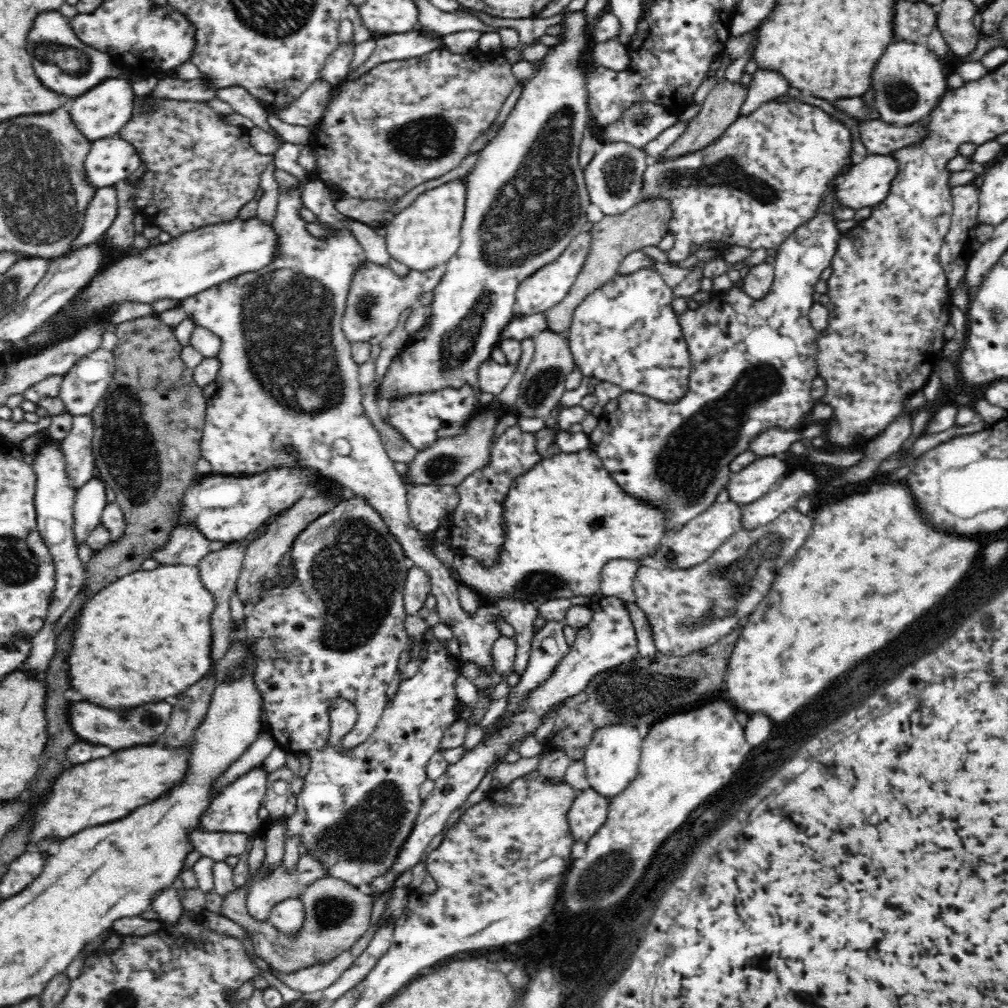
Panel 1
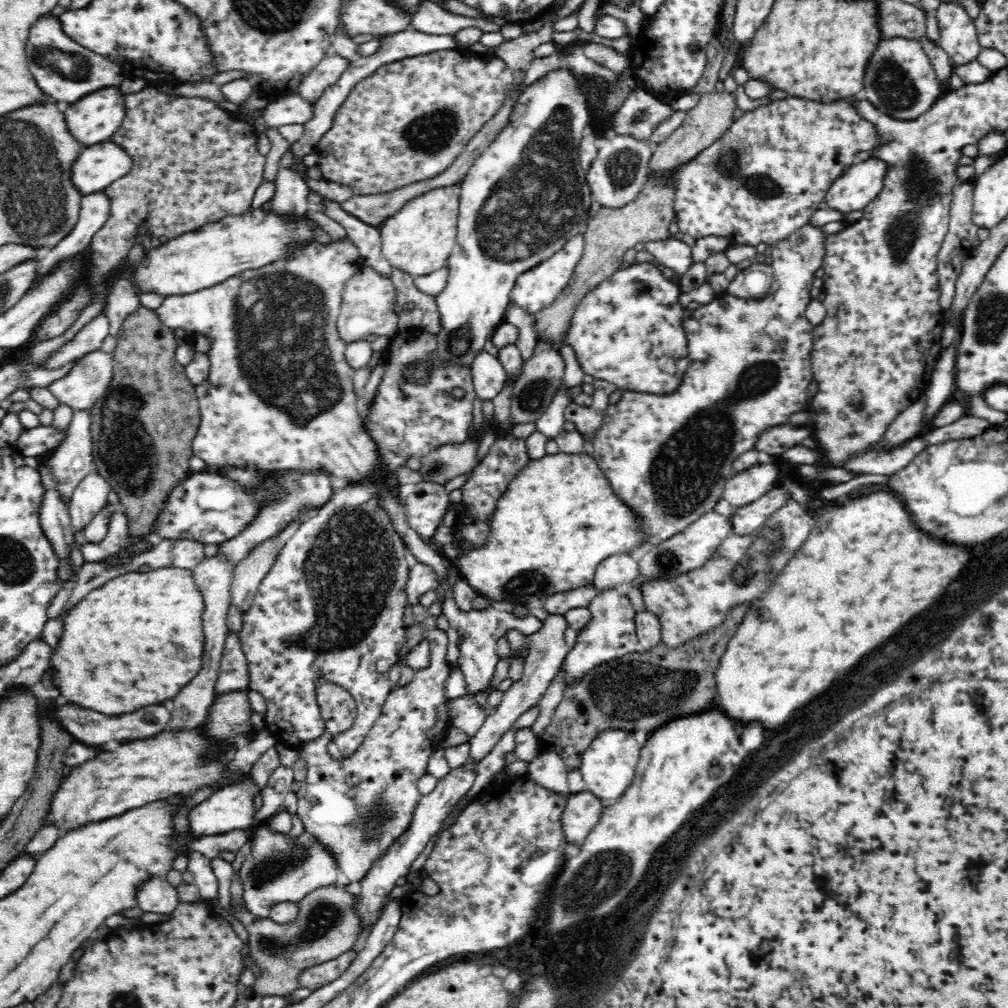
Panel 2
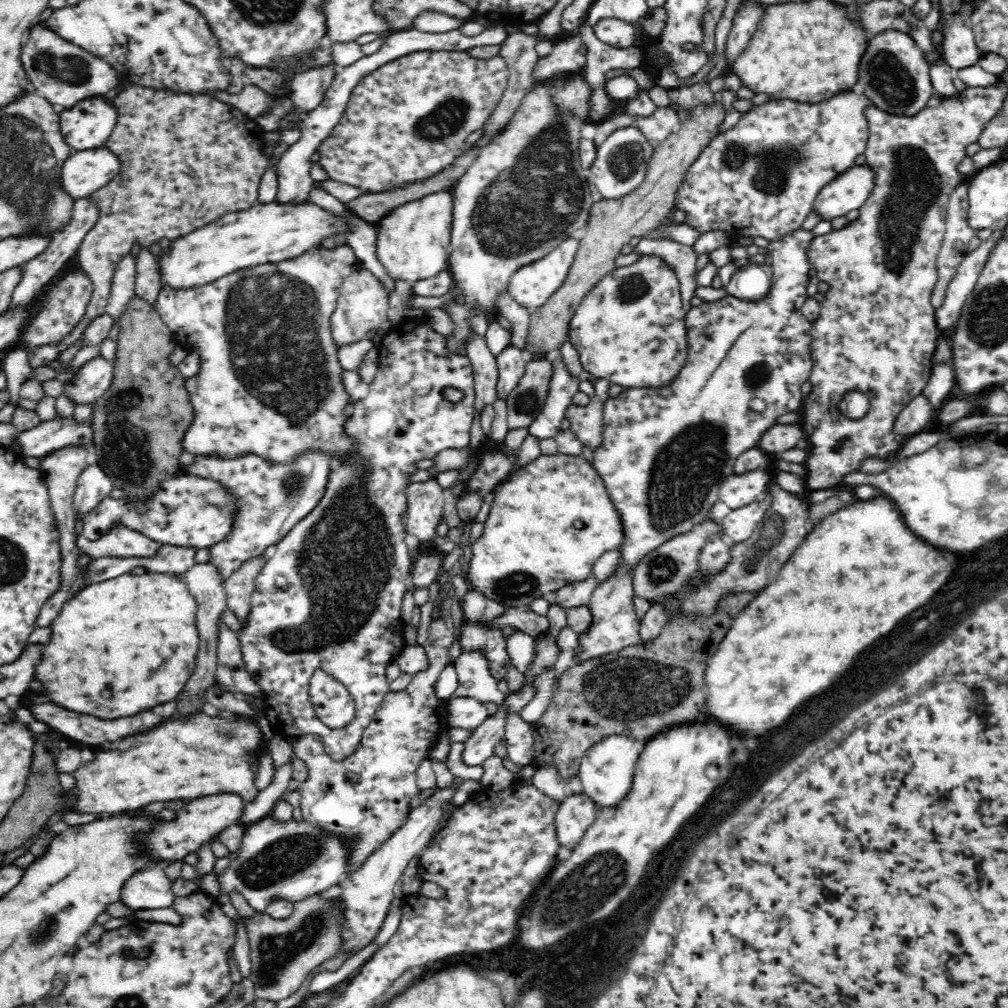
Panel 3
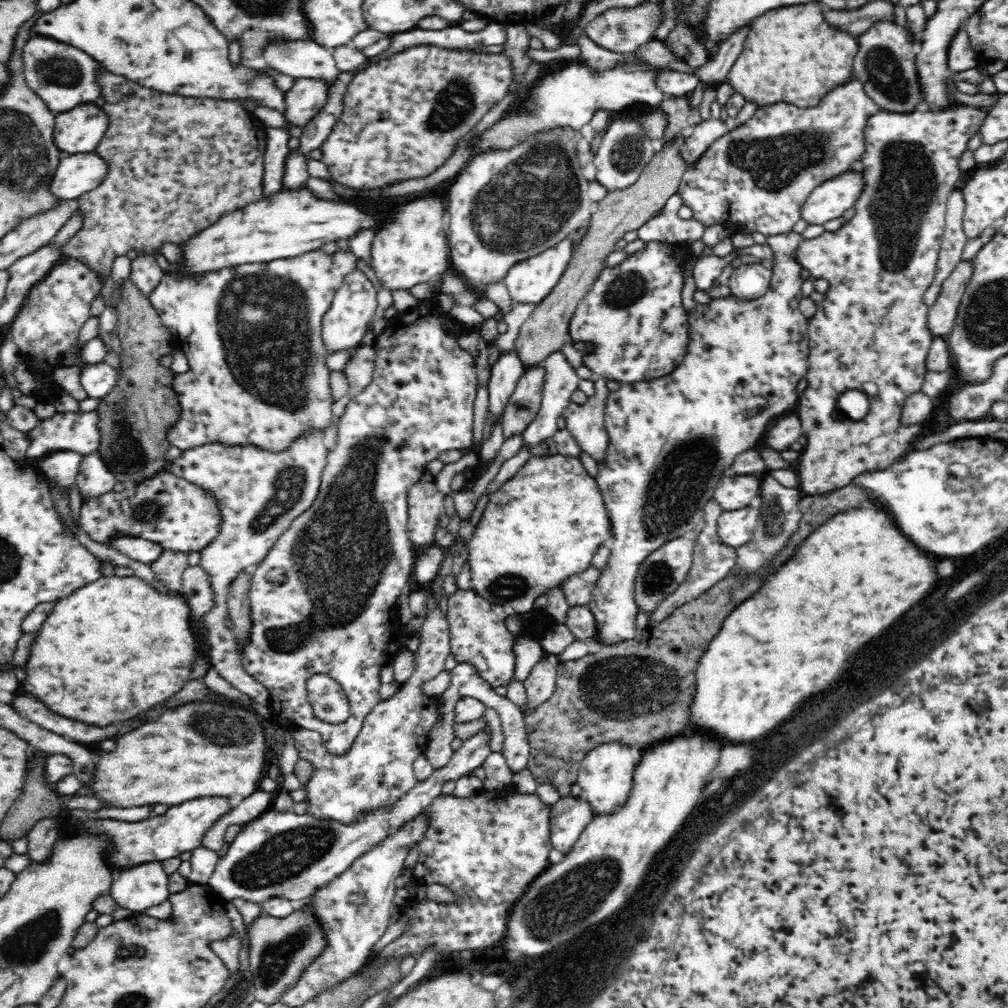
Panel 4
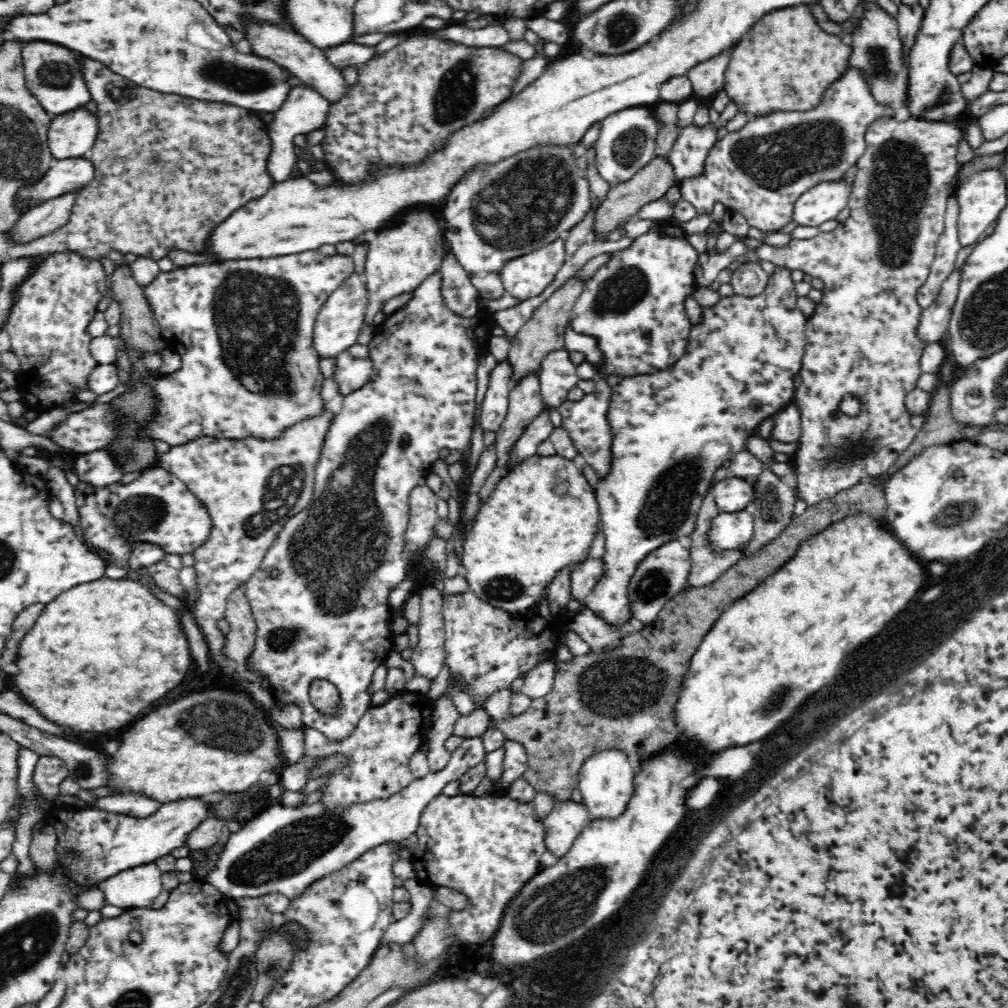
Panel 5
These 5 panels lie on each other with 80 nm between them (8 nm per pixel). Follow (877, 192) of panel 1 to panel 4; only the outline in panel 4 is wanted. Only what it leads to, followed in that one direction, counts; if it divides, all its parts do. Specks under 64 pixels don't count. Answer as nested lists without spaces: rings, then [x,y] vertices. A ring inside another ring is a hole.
[[[848,170],[823,182],[810,193],[801,207],[802,220],[810,225],[840,218],[856,204],[864,187],[863,171]]]

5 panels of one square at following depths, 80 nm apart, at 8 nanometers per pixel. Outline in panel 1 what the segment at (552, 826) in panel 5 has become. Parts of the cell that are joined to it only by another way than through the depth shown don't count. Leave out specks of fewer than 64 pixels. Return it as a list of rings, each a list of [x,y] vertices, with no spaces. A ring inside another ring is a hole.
[[[592,787],[578,791],[567,814],[572,836],[578,842],[588,842],[606,822],[610,799]]]

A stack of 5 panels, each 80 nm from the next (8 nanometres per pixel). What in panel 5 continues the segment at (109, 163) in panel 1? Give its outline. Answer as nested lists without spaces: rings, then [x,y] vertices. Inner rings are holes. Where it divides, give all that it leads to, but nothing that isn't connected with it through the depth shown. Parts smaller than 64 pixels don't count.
[[[85,156],[54,159],[53,164],[38,182],[19,190],[19,204],[26,200],[43,202],[65,194],[77,194],[92,182],[95,172],[94,163]]]

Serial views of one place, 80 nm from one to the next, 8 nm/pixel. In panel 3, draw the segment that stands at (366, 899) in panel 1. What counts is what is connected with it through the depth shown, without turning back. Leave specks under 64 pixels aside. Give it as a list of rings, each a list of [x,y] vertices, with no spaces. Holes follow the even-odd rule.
[[[321,892],[312,894],[304,900],[294,903],[294,910],[287,919],[275,919],[268,913],[254,913],[254,916],[243,917],[244,927],[249,938],[250,958],[252,970],[249,979],[255,986],[256,998],[278,1002],[294,994],[304,978],[312,972],[313,968],[320,966],[326,960],[338,956],[343,949],[343,908],[339,904],[339,896],[324,897]]]

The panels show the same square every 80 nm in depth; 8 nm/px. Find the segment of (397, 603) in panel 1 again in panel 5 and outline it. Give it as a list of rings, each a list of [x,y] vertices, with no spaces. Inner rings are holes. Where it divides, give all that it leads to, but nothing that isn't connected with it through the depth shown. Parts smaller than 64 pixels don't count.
[[[436,272],[436,274],[432,274],[430,278],[426,278],[424,282],[418,288],[413,290],[414,298],[410,300],[405,306],[403,306],[396,315],[392,315],[389,317],[388,322],[383,323],[378,328],[375,329],[373,339],[369,342],[369,353],[371,361],[373,362],[373,370],[372,376],[370,376],[370,382],[364,385],[362,388],[351,392],[349,395],[345,395],[344,402],[342,405],[342,410],[338,413],[337,416],[333,417],[331,420],[331,425],[327,430],[325,441],[322,445],[322,456],[319,458],[319,463],[317,466],[315,481],[314,481],[314,494],[310,504],[302,510],[302,512],[298,512],[296,516],[290,518],[288,522],[282,527],[282,530],[278,533],[278,536],[274,539],[273,545],[266,551],[265,557],[263,558],[262,564],[258,566],[258,568],[254,571],[254,574],[250,576],[249,580],[245,582],[245,595],[249,605],[251,606],[251,611],[256,621],[256,634],[255,634],[255,642],[254,642],[254,650],[248,654],[248,658],[246,658],[246,667],[248,669],[254,671],[256,675],[260,675],[260,680],[266,680],[269,686],[269,690],[272,693],[272,697],[274,697],[275,705],[296,705],[296,707],[300,707],[300,711],[302,711],[301,722],[303,723],[304,727],[318,730],[321,734],[324,734],[325,738],[328,738],[331,742],[335,744],[340,744],[340,742],[344,742],[346,738],[350,738],[354,729],[358,728],[358,724],[360,720],[366,714],[366,711],[372,705],[373,695],[372,692],[368,692],[367,690],[370,688],[370,683],[372,682],[372,676],[374,670],[378,668],[378,666],[382,666],[385,664],[386,659],[390,652],[394,649],[394,642],[396,634],[394,634],[390,629],[389,625],[393,620],[394,610],[389,605],[389,596],[390,592],[392,592],[393,588],[396,588],[405,578],[406,575],[411,574],[415,569],[415,562],[412,561],[412,556],[406,554],[405,548],[405,532],[407,529],[407,524],[409,523],[409,496],[411,490],[420,484],[423,483],[425,476],[429,475],[432,472],[430,468],[431,463],[435,460],[438,460],[438,452],[442,450],[442,448],[448,448],[448,450],[459,450],[464,451],[468,446],[471,444],[471,436],[473,433],[473,425],[474,425],[474,411],[476,410],[476,390],[477,390],[477,371],[478,365],[480,362],[481,356],[484,354],[486,340],[492,335],[491,331],[498,325],[496,319],[492,314],[488,314],[488,312],[481,312],[479,311],[476,314],[476,317],[468,319],[462,318],[458,314],[451,312],[444,303],[443,294],[440,290],[440,283],[442,281],[442,276],[440,272]],[[314,678],[323,678],[324,680],[329,680],[332,684],[336,685],[336,688],[339,690],[340,698],[341,698],[341,705],[339,706],[340,716],[338,718],[329,718],[328,716],[323,716],[319,714],[318,711],[314,708],[314,705],[310,702],[309,699],[309,686],[310,682],[314,680]]]

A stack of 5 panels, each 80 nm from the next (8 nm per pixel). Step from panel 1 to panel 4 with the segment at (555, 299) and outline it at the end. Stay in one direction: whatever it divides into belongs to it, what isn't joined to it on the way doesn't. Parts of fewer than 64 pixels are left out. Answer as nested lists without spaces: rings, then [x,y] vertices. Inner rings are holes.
[[[564,239],[554,248],[546,250],[544,254],[530,257],[526,262],[518,262],[514,268],[510,268],[510,272],[503,282],[509,290],[510,297],[516,304],[540,304],[552,289],[562,280],[562,276],[566,273],[570,262],[573,260],[573,254],[576,250],[576,242],[571,239]]]

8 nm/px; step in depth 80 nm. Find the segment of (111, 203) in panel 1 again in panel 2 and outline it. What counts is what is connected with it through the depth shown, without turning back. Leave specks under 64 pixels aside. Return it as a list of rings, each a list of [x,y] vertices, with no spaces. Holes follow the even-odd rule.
[[[102,191],[86,195],[81,202],[79,221],[76,223],[72,234],[64,239],[58,248],[52,248],[43,260],[38,264],[38,280],[41,280],[50,270],[59,264],[59,261],[68,257],[74,257],[79,253],[87,251],[92,239],[104,226],[110,216],[109,196]]]

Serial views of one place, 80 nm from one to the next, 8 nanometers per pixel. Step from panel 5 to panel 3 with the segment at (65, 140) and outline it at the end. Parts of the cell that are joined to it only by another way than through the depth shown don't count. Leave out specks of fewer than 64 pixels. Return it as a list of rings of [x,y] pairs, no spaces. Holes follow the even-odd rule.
[[[90,96],[60,114],[60,132],[76,151],[103,146],[118,120],[113,100]]]

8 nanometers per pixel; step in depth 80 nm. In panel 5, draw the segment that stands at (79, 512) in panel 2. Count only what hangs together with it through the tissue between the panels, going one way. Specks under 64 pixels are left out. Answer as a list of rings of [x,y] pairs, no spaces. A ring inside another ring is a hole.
[[[106,449],[76,455],[74,473],[79,481],[96,488],[118,483],[122,478],[120,467],[112,463],[112,457],[106,453]]]

